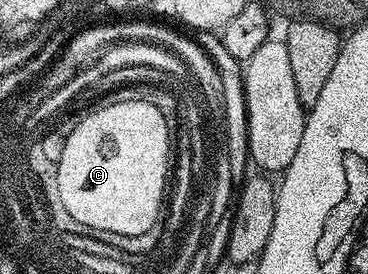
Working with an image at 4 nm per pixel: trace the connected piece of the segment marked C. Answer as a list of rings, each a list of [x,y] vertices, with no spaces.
[[[126,102],[115,103],[113,106],[101,104],[101,109],[96,109],[93,113],[88,113],[76,126],[71,126],[67,130],[72,137],[72,141],[68,141],[68,149],[64,149],[64,161],[60,163],[60,192],[64,193],[62,199],[62,207],[66,207],[66,211],[70,211],[70,215],[78,221],[88,221],[88,225],[100,225],[100,229],[120,229],[120,235],[142,235],[146,231],[150,231],[161,220],[162,211],[160,207],[165,204],[165,200],[160,196],[160,183],[169,183],[170,181],[170,161],[168,165],[168,136],[170,130],[166,125],[166,119],[162,117],[162,113],[150,103],[146,102]]]

